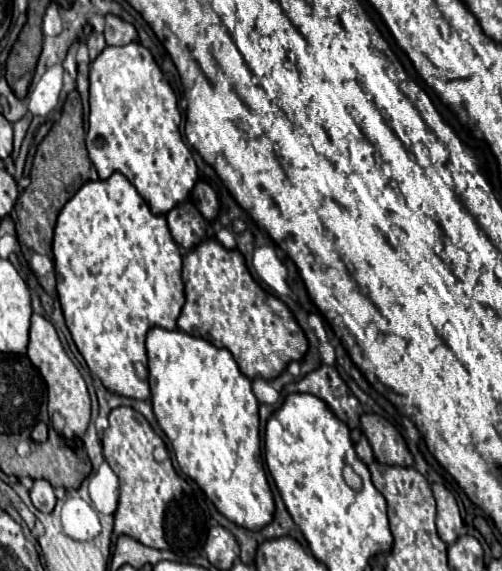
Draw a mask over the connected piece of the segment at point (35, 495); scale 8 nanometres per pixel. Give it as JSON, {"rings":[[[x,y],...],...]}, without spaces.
{"rings":[[[39,479],[39,481],[35,481],[35,485],[31,489],[31,501],[41,513],[51,513],[57,499],[55,499],[53,487],[47,481]]]}

